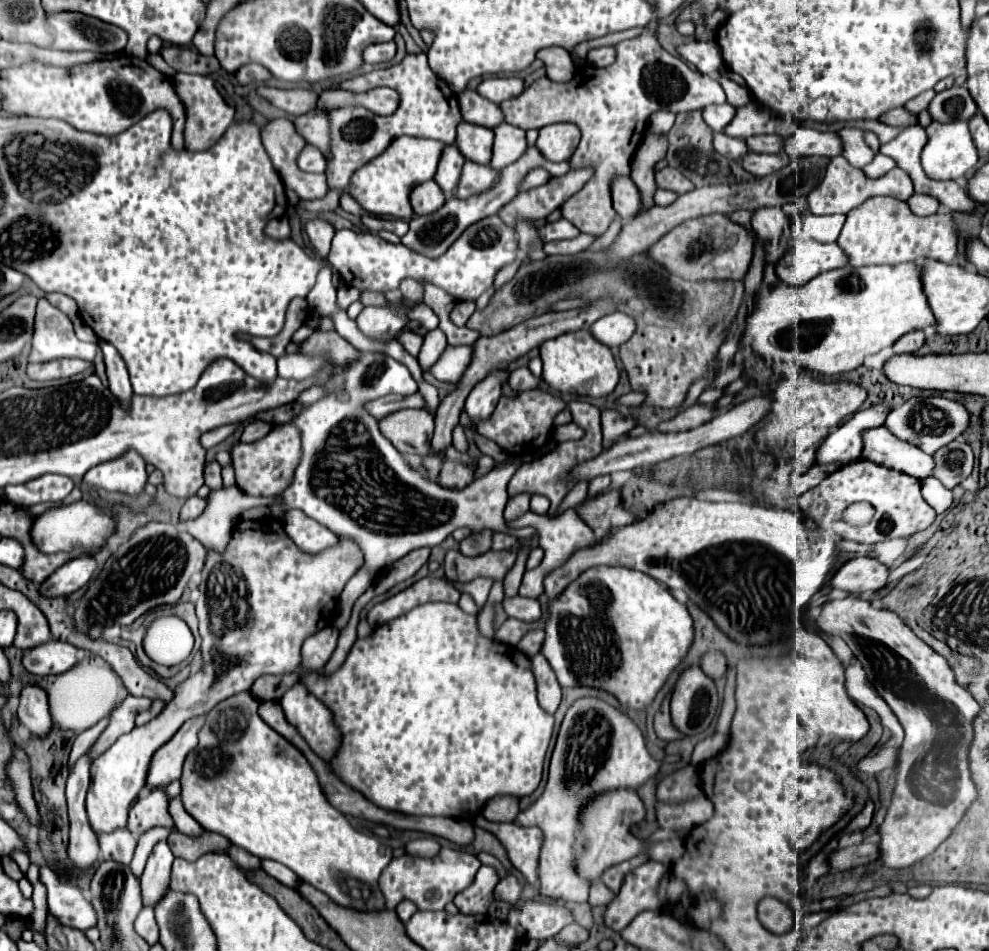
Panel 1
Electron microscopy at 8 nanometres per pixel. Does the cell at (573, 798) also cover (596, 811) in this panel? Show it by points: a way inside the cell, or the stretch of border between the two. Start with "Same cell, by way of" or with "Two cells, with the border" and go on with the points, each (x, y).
Two cells, with the border (589, 891), (590, 884), (577, 874), (573, 864), (572, 852), (574, 835), (579, 827), (579, 812), (597, 794), (621, 788), (636, 790)

